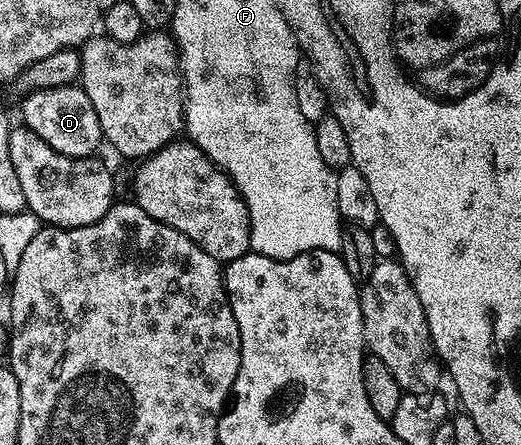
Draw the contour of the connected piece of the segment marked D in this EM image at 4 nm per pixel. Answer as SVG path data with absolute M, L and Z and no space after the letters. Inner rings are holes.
M81 85L61 86L47 90L33 90L25 95L22 101L21 121L44 144L56 148L64 156L73 158L89 158L95 153L94 149L103 145L100 120L96 116L96 108L92 108L92 100L82 90Z

